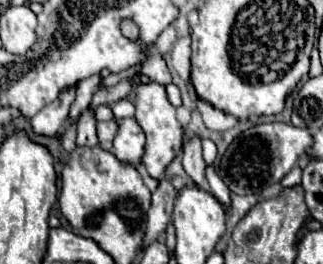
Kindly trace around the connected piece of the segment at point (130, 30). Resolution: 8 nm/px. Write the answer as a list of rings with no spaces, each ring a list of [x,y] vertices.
[[[123,19],[121,21],[121,31],[129,41],[137,41],[139,39],[139,27],[131,21],[131,19]]]

